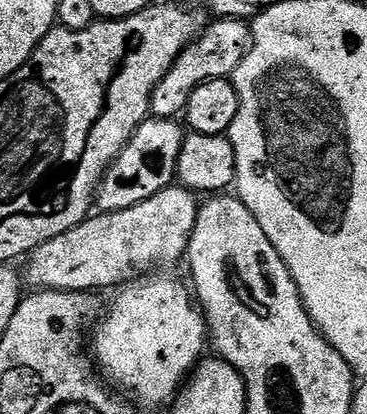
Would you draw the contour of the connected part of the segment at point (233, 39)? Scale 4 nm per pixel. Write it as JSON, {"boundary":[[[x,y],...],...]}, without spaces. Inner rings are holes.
{"boundary":[[[217,18],[216,23],[209,22],[200,32],[199,39],[187,47],[174,61],[174,65],[158,81],[158,85],[152,94],[151,114],[157,119],[176,119],[183,116],[186,109],[186,101],[190,101],[190,93],[200,83],[211,79],[226,79],[231,77],[238,65],[242,65],[242,57],[252,47],[252,28],[243,19]]]}

